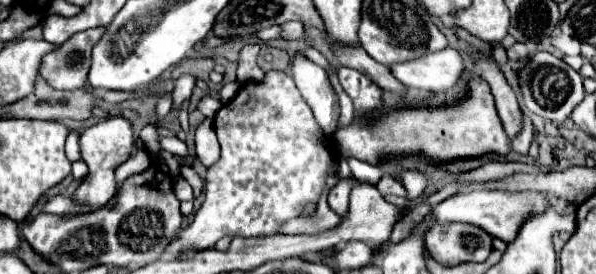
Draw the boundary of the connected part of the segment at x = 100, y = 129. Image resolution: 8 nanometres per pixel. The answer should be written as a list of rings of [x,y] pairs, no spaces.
[[[113,116],[113,118],[107,118],[105,122],[99,122],[99,124],[87,128],[81,134],[81,158],[87,162],[89,174],[77,186],[77,190],[73,194],[75,202],[79,202],[83,206],[89,206],[93,210],[105,206],[115,196],[115,190],[117,190],[113,170],[131,156],[133,148],[135,148],[133,124],[123,116]]]

